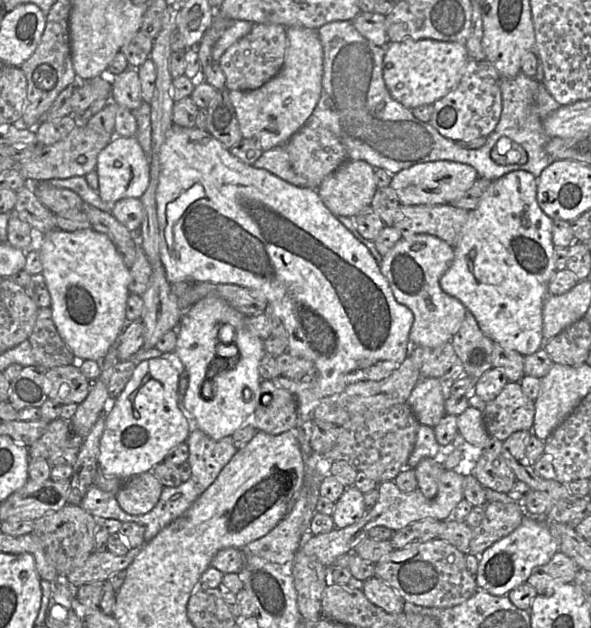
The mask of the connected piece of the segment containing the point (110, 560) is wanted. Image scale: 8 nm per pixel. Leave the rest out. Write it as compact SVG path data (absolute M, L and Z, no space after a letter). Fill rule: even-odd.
M129 549L126 555L117 556L109 551L93 551L84 564L65 578L71 587L78 588L83 584L105 581L111 575L124 571L132 563L139 549Z

